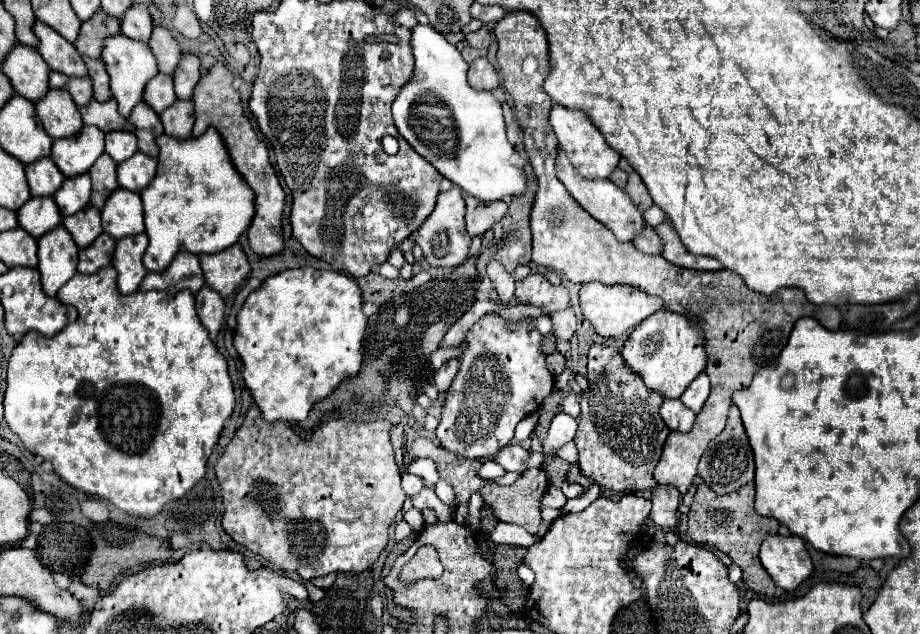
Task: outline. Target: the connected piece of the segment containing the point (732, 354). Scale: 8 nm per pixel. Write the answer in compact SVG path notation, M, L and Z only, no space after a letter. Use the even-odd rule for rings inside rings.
M510 12L504 16L504 20L500 20L494 28L496 40L498 40L498 66L500 66L500 74L502 74L502 84L506 88L506 92L512 96L514 100L514 108L516 108L516 118L520 128L524 130L524 148L526 154L530 158L536 182L538 182L538 190L536 190L536 198L534 198L534 206L532 206L532 214L530 214L530 230L532 230L532 262L536 266L544 266L544 268L552 268L554 272L562 272L564 276L568 276L570 282L574 284L586 284L586 282L602 282L602 284L630 284L636 288L642 288L648 294L660 296L664 300L664 306L672 312L678 312L682 316L686 316L688 320L700 324L700 328L704 330L706 336L706 348L708 348L708 364L706 364L706 374L710 378L712 384L712 392L710 398L706 400L704 408L700 410L700 414L696 416L696 424L690 432L682 434L682 432L670 432L666 444L664 444L664 452L660 456L660 462L654 470L654 478L660 484L672 484L680 490L680 494L686 494L690 484L694 482L696 476L696 466L700 456L704 454L708 442L718 436L724 430L726 418L728 418L728 410L732 406L732 392L740 390L740 388L748 388L754 374L762 368L772 364L780 350L786 344L786 338L790 336L790 330L794 326L794 322L802 316L812 316L816 318L824 328L828 330L838 330L840 328L840 310L836 306L816 306L812 304L802 288L782 288L772 296L764 296L764 294L756 294L752 292L744 280L732 272L732 270L718 270L718 272L698 272L698 270L686 270L680 268L676 264L670 264L668 260L664 260L662 256L648 256L644 252L640 252L632 242L618 242L612 232L608 228L604 228L604 224L600 224L598 220L594 220L570 194L568 190L560 184L558 176L556 176L556 152L558 152L558 142L552 134L552 128L548 124L548 114L552 110L552 98L544 92L542 84L548 78L550 72L550 56L548 56L548 38L542 32L540 22L530 16L528 12Z

